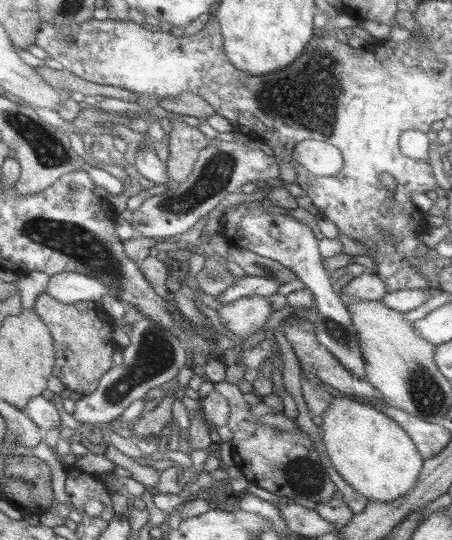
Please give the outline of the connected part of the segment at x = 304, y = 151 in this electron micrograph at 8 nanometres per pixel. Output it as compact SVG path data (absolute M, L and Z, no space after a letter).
M309 139L297 142L292 158L318 180L333 176L343 166L342 152L330 141Z

